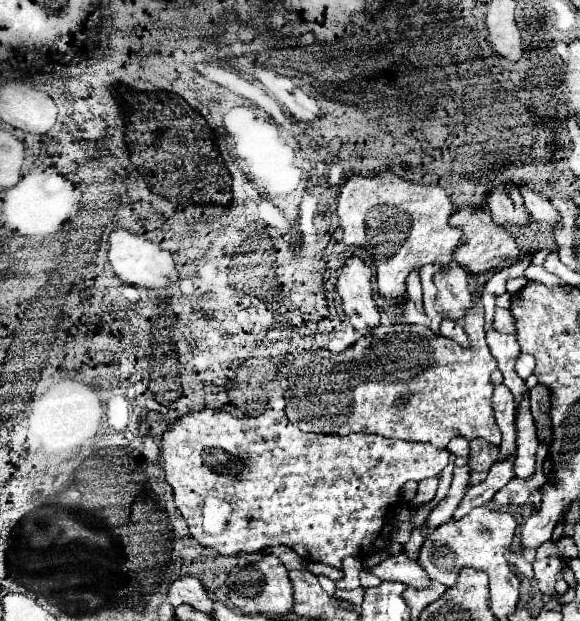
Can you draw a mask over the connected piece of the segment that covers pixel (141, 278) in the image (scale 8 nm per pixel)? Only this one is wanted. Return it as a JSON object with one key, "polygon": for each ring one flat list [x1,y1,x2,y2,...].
{"polygon":[[117,228,109,236,109,264,113,266,115,274,129,286,155,290,155,288,169,288,179,280,177,264,173,262,169,252,161,250,157,244,145,240,143,236,131,234,125,228]]}

